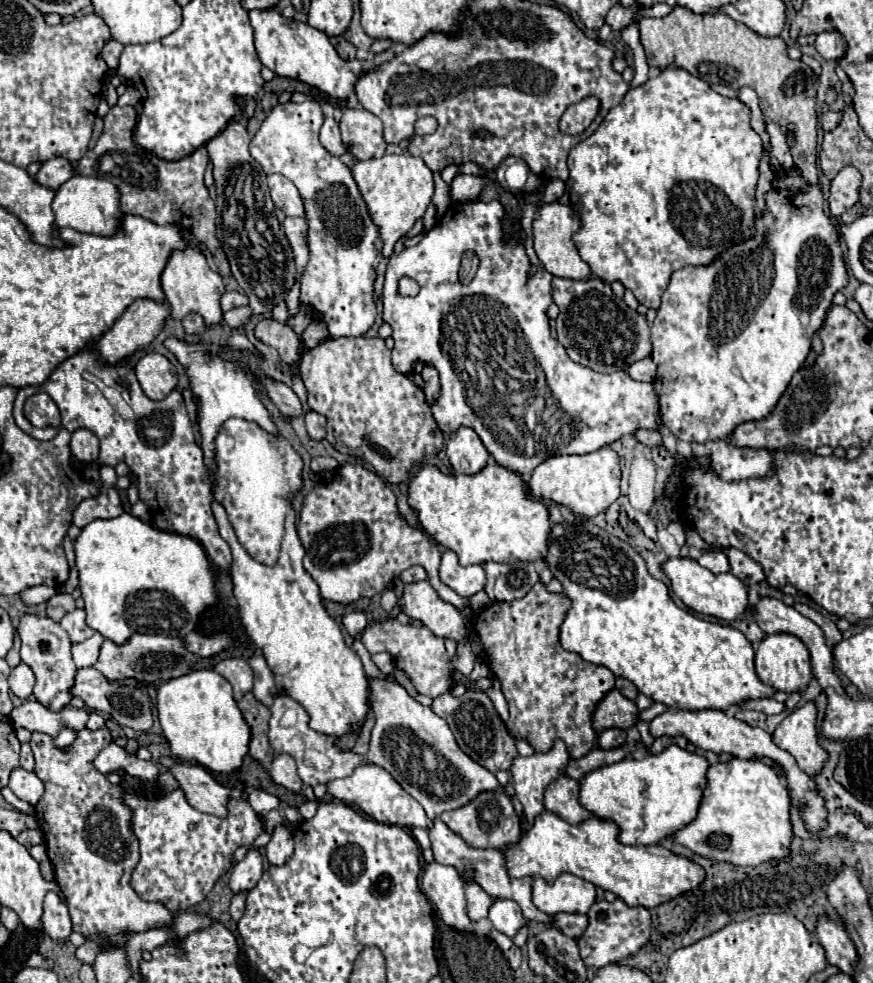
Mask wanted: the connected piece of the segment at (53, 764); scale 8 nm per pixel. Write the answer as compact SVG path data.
M106 727L100 731L82 729L78 733L78 739L72 745L72 751L64 753L62 749L56 749L52 745L50 735L32 733L30 747L32 747L34 759L36 759L34 773L44 783L44 789L46 789L36 805L36 819L44 833L48 857L54 865L54 879L60 885L60 889L68 901L72 929L76 933L82 933L86 939L96 937L96 935L98 937L114 937L120 933L134 935L134 933L144 933L150 929L160 929L160 927L172 931L172 923L174 923L172 911L160 901L140 899L136 895L136 891L130 887L130 875L138 863L138 839L130 829L132 811L120 799L122 789L118 785L110 785L108 779L102 773L98 773L92 765L94 757L108 743L112 743L112 739L110 739L110 733Z

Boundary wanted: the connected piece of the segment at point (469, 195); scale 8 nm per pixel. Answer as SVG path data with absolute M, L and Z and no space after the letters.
M456 175L456 179L450 185L452 201L474 201L480 191L486 187L488 177L474 177L474 175Z

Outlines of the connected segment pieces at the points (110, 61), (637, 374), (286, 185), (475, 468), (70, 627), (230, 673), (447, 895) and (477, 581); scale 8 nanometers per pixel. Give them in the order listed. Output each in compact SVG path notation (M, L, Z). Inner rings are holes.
M110 39L110 41L104 45L104 49L102 49L102 59L106 61L106 65L108 65L110 69L116 69L116 67L118 67L118 57L120 57L122 49L124 49L124 45L120 45L120 43L114 41L114 39Z
M650 357L642 359L642 361L636 361L628 367L628 375L636 381L654 381L656 377L656 365L652 363Z
M268 175L268 187L276 207L280 207L286 215L304 217L302 197L292 181L288 181L284 175Z
M460 427L448 439L446 455L450 459L454 473L466 473L466 475L478 473L490 457L490 453L484 449L480 437L476 437L476 433L472 433L472 429L464 429L464 427Z
M74 609L72 613L66 613L62 617L60 625L68 631L72 643L80 643L80 641L88 639L90 635L94 635L94 631L86 625L86 613L84 613L84 609Z
M224 659L214 667L214 671L232 685L236 701L240 701L244 693L252 689L252 669L246 659Z
M426 863L420 883L424 895L430 899L446 925L460 931L472 931L470 919L466 915L464 879L460 873L456 873L456 869L440 863Z
M446 549L442 553L442 563L440 563L440 581L446 583L450 589L454 589L458 595L472 597L484 589L486 575L480 565L462 567L458 563L456 553Z

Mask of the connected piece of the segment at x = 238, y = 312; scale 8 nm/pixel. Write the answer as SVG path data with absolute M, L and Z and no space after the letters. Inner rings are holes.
M236 307L236 309L230 309L228 313L224 313L224 321L232 329L236 329L240 325L246 325L250 321L250 317L252 317L252 309L250 307Z

